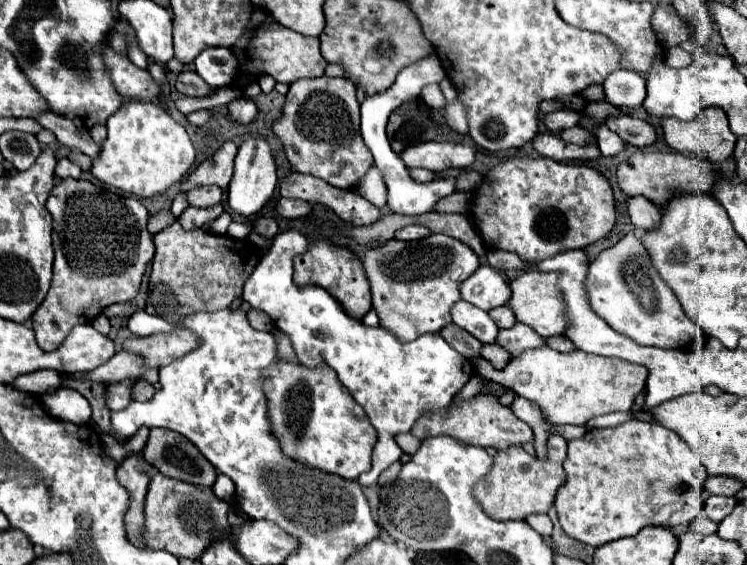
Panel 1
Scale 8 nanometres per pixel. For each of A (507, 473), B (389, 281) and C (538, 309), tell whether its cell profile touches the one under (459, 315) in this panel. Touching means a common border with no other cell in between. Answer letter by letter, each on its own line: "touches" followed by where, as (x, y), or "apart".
A: apart
B: touches (450, 309)
C: apart

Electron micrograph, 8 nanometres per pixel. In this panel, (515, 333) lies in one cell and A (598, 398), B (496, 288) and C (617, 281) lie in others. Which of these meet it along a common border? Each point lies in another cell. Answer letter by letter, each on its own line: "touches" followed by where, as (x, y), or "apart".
A: touches (527, 350)
B: apart
C: apart

